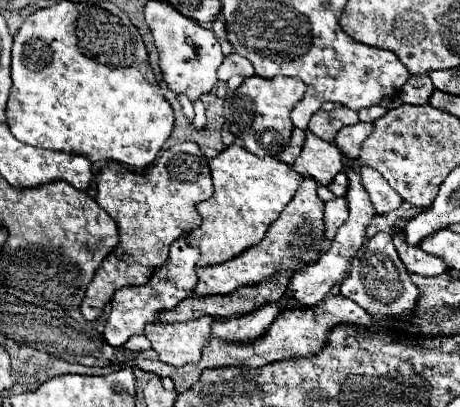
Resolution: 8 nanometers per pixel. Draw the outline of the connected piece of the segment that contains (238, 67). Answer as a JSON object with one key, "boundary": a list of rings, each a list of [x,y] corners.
{"boundary":[[[231,53],[231,55],[227,55],[227,57],[223,59],[221,67],[217,69],[217,75],[219,75],[221,81],[227,81],[227,79],[231,79],[233,75],[251,77],[251,75],[255,75],[255,71],[253,71],[253,65],[251,65],[245,57]]]}

